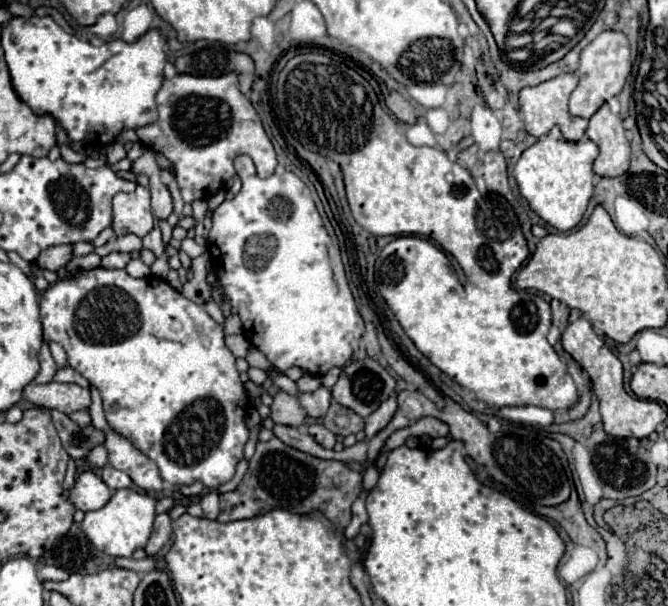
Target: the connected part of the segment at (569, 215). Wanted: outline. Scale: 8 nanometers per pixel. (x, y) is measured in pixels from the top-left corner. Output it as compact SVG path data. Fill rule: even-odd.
M554 127L544 141L536 141L532 147L528 147L516 167L514 167L514 177L518 183L518 189L522 197L528 201L530 209L540 215L548 225L552 225L558 231L570 231L574 229L586 211L586 205L592 197L592 161L596 159L596 145L584 137L576 143L566 141L560 133L558 127Z

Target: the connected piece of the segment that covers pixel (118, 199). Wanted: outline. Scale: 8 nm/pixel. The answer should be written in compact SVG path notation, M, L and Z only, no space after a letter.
M138 185L132 193L118 193L112 199L114 207L114 233L118 237L134 233L144 237L154 227L154 215L150 211L150 191Z

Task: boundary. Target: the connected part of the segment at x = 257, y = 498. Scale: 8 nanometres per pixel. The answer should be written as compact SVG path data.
M272 437L266 443L256 445L256 453L250 459L248 471L242 483L232 493L220 493L218 521L250 519L272 509L286 509L290 513L324 513L334 525L346 527L350 523L350 507L362 493L362 475L344 467L340 461L322 461L306 455L298 449L284 445Z

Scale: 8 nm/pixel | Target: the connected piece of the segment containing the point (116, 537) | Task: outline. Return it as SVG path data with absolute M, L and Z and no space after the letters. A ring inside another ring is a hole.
M118 489L112 493L110 501L102 509L88 511L84 515L82 531L92 541L92 545L96 549L104 551L106 555L130 557L134 553L134 549L144 547L150 537L152 523L156 517L154 505L156 505L156 499L150 497L148 493L140 493L140 491L132 491L132 489Z

